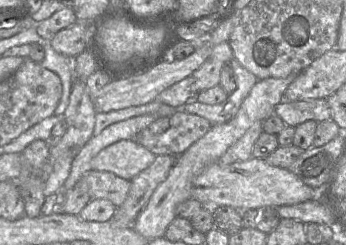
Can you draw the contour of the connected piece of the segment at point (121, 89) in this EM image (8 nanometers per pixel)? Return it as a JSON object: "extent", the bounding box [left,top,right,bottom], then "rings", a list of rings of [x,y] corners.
{"extent":[93,18,234,112],"rings":[[[232,18],[216,27],[216,29],[210,33],[210,43],[205,43],[198,48],[195,48],[195,51],[188,57],[182,60],[173,60],[172,62],[162,62],[145,73],[130,76],[125,78],[125,80],[110,80],[110,82],[105,86],[104,92],[93,101],[96,112],[120,110],[131,106],[143,105],[155,100],[158,94],[162,91],[182,79],[191,76],[194,71],[199,69],[201,65],[211,56],[212,48],[215,45],[222,42],[229,42],[233,29],[234,26]]]}

